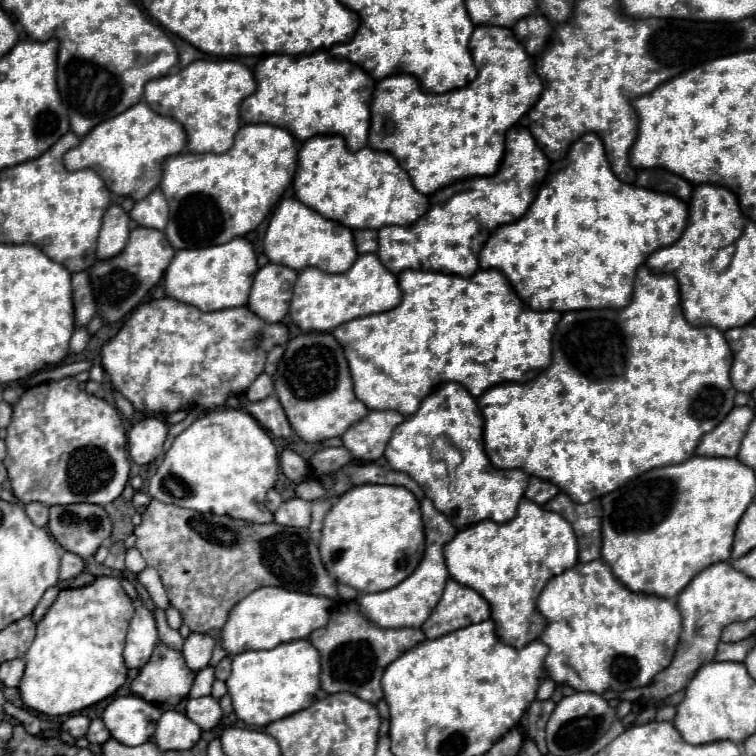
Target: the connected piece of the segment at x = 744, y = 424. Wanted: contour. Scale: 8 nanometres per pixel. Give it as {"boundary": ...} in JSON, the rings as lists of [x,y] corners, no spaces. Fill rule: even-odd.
{"boundary":[[[734,407],[724,421],[708,431],[698,447],[696,455],[702,457],[736,457],[740,449],[740,441],[754,417],[754,411],[750,407]]]}

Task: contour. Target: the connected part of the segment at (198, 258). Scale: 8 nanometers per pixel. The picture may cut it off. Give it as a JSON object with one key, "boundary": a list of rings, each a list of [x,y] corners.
{"boundary":[[[238,237],[224,245],[204,249],[180,249],[164,273],[164,293],[200,311],[220,311],[228,307],[246,305],[248,293],[258,271],[252,245]]]}

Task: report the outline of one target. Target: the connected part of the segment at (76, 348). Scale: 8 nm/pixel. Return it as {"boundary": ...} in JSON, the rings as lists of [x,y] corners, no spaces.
{"boundary":[[[76,329],[76,333],[72,335],[72,339],[70,339],[70,355],[78,355],[78,353],[82,353],[84,351],[84,347],[88,345],[88,333],[86,333],[86,329]]]}

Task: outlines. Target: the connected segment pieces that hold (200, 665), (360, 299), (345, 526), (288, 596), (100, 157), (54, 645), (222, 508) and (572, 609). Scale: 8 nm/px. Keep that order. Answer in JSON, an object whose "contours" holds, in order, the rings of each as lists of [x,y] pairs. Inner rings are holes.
{"contours":[[[[190,633],[190,637],[184,641],[184,647],[182,647],[186,665],[192,671],[204,669],[212,657],[214,645],[216,645],[216,641],[212,637],[208,637],[204,633]]],[[[366,253],[356,259],[356,263],[338,275],[324,273],[320,269],[302,269],[294,285],[294,297],[290,303],[290,319],[300,331],[334,331],[338,325],[366,317],[372,313],[384,313],[394,309],[402,299],[398,277],[388,273],[376,253]]],[[[358,485],[340,495],[324,517],[320,537],[324,569],[360,593],[378,593],[404,581],[424,553],[424,525],[418,499],[396,485]]],[[[260,587],[230,609],[228,621],[220,633],[220,643],[228,655],[238,655],[244,651],[274,649],[286,641],[306,639],[314,629],[320,629],[328,623],[330,607],[332,603],[324,597],[292,593],[282,587]]],[[[140,101],[124,113],[98,123],[86,137],[80,139],[76,147],[64,153],[64,167],[68,171],[92,169],[104,179],[112,193],[138,201],[158,187],[162,161],[168,155],[180,153],[184,145],[184,127],[172,117],[154,113],[144,101]]],[[[96,577],[96,581],[86,587],[62,589],[54,605],[40,619],[36,639],[24,657],[26,669],[18,685],[20,699],[24,701],[24,705],[38,713],[58,717],[58,715],[70,715],[74,711],[82,711],[84,707],[114,695],[118,687],[126,681],[126,673],[128,673],[122,659],[122,651],[124,651],[124,639],[126,639],[126,629],[130,619],[132,619],[132,601],[124,593],[116,577]]],[[[220,407],[204,413],[180,435],[176,435],[156,475],[148,481],[148,493],[152,499],[158,499],[162,503],[174,503],[176,507],[184,509],[194,509],[198,513],[228,515],[250,523],[268,523],[274,517],[266,509],[264,501],[268,489],[272,489],[276,481],[278,481],[278,453],[266,429],[262,429],[260,423],[244,409]]],[[[600,559],[590,561],[590,563],[576,563],[572,569],[564,571],[562,575],[552,577],[548,585],[544,587],[544,593],[540,593],[536,601],[536,611],[546,621],[538,639],[550,649],[544,661],[544,669],[548,677],[556,683],[570,685],[576,691],[594,691],[600,695],[608,689],[620,693],[630,687],[648,685],[652,677],[670,663],[674,647],[678,643],[680,627],[682,627],[682,617],[672,599],[628,591],[626,587],[618,583],[610,567]],[[616,657],[632,657],[636,661],[638,671],[628,683],[618,681],[610,671]]]]}

